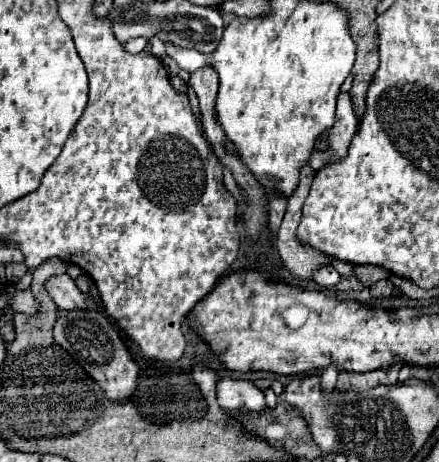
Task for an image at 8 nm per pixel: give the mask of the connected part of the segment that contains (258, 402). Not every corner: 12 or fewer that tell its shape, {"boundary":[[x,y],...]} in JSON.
{"boundary":[[217,379],[221,409],[263,411],[265,397],[251,381]]}

